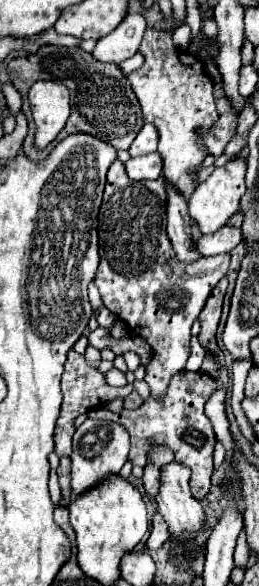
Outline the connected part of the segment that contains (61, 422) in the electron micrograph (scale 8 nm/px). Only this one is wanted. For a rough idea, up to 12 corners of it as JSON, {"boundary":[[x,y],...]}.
{"boundary":[[69,350],[55,428],[57,456],[71,454],[73,420],[133,386],[109,386],[97,368]]}

